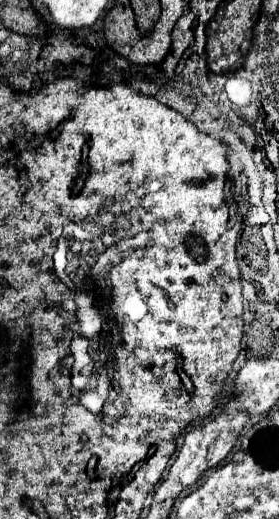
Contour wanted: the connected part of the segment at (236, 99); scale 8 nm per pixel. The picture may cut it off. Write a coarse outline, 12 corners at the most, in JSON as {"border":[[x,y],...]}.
{"border":[[232,76],[226,82],[226,94],[232,104],[248,106],[252,84]]}

